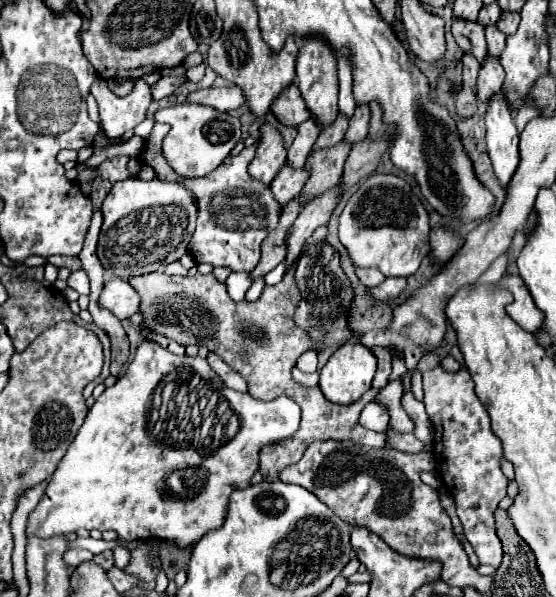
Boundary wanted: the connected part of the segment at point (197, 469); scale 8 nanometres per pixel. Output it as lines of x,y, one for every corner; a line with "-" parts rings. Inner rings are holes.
142,341
142,345
136,349
134,361
126,369
126,373
112,387
106,387
104,393
96,399
96,403
90,407
86,419
84,419
84,425
80,427
78,435
74,437
72,445
68,447
66,455
62,457
58,469
54,471
52,481
48,483
44,497
40,499
38,507
30,513
26,533
28,535
40,535
42,539
48,539
52,535
70,535
76,529
84,527
84,529
98,529
98,531
116,531
120,541
124,541
124,543
132,543
136,539
148,541
150,537
156,537
156,539
172,539
174,543
188,547
188,545
200,541
202,535
206,535
208,531
222,525
224,515
228,511
230,493
234,489
244,489
250,483
250,477
254,475
254,471
258,467
258,457
260,457
262,447
292,437
298,429
298,423
300,423
300,407
292,399
276,397
272,401
262,401
262,399
254,399
250,393
232,391
232,389
224,387
224,383
220,383
220,379
216,379
216,375
212,375
212,369
206,365
206,359
178,357
178,355
172,355
170,351
162,349
156,341
-
232,413
238,415
240,429
232,439
224,441
222,435
224,435
224,429
226,429

